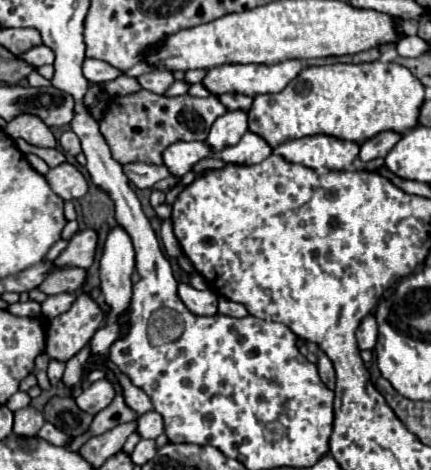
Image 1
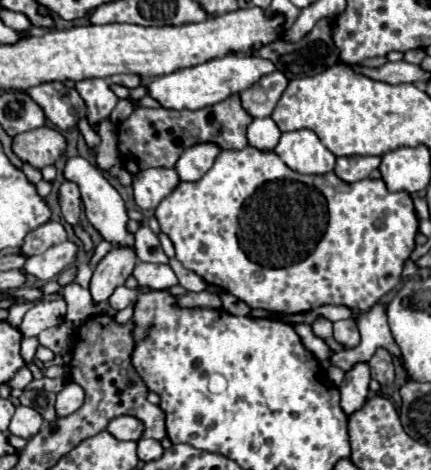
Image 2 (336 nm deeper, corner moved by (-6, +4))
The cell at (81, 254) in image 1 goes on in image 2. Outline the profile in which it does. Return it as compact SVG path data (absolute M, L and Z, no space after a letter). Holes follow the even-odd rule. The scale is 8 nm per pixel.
M60 242L52 248L48 248L46 252L38 254L38 256L32 256L26 260L26 264L22 266L22 274L30 274L38 280L54 280L64 268L68 268L74 258L76 258L76 246L72 242Z

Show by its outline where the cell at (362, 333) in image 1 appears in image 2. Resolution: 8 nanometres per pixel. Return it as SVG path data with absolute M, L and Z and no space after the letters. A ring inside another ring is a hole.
M356 364L338 386L340 390L340 406L346 416L352 416L358 412L366 398L368 398L368 382L370 382L370 368L368 364Z

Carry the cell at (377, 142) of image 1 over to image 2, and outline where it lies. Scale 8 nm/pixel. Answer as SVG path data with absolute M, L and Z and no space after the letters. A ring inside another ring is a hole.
M344 156L344 158L336 158L334 174L340 180L352 184L368 178L370 172L378 168L378 164L380 164L378 156Z

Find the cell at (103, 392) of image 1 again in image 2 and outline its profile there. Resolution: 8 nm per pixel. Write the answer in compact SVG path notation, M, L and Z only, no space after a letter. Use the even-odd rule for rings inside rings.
M68 382L62 392L56 396L56 414L58 416L68 416L76 412L84 404L84 390L76 386L74 382Z

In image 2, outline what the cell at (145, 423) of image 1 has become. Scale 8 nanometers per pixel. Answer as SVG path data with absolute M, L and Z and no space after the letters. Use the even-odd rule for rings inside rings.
M118 416L114 420L110 420L108 428L106 428L114 438L118 440L140 440L142 436L142 422L138 418L132 416Z

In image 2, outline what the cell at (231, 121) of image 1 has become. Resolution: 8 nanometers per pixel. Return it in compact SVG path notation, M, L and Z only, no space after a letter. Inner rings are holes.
M212 144L204 146L192 146L184 150L184 154L174 164L174 170L180 178L180 182L198 182L214 164L220 148Z

